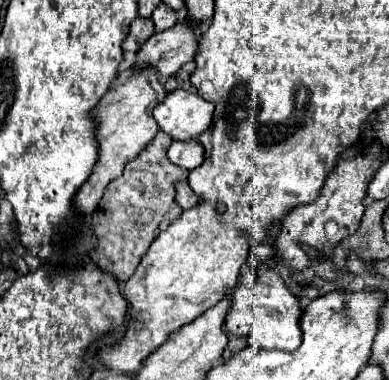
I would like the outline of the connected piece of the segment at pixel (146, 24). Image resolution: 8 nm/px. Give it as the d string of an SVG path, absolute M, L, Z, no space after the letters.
M136 18L130 24L130 32L122 44L126 52L138 52L140 46L154 34L154 22L150 18Z

